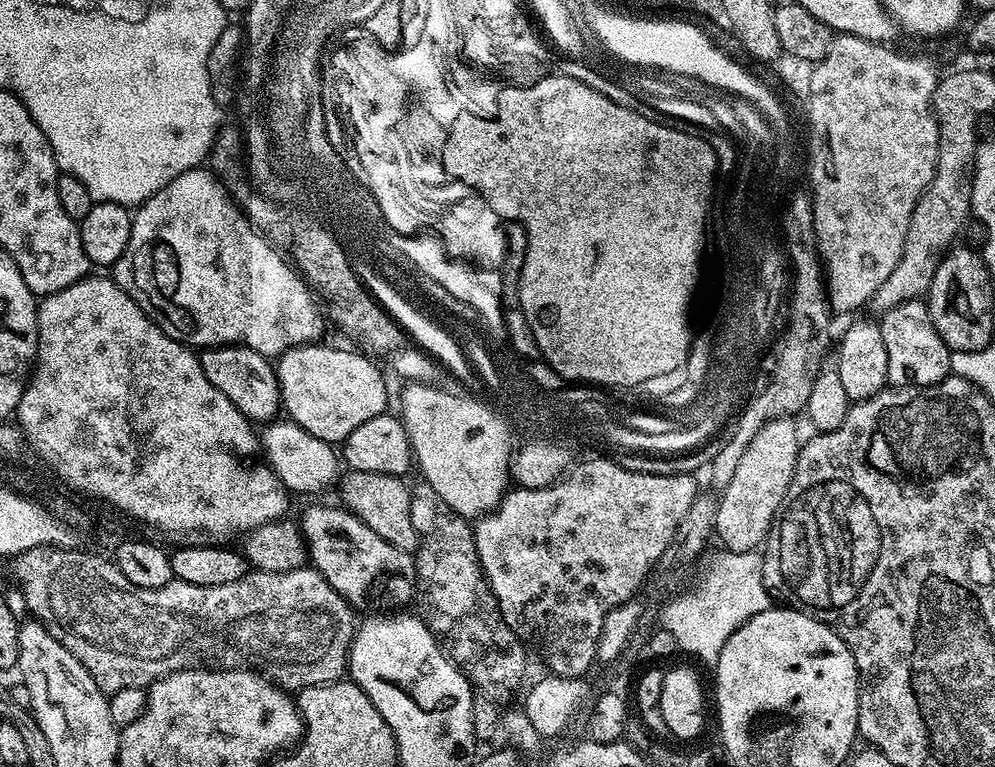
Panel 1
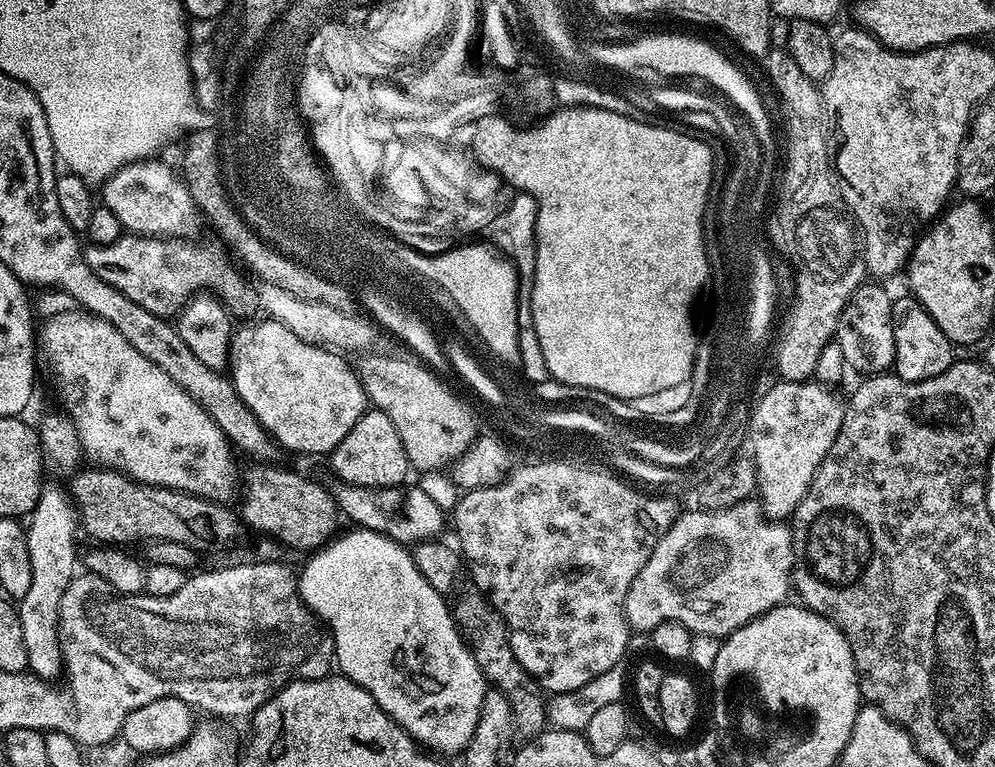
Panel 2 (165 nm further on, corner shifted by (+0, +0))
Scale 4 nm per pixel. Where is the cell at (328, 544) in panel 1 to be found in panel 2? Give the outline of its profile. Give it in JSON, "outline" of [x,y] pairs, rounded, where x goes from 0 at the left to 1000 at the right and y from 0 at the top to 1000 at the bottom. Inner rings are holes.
{"outline":[[[265,602],[259,610],[253,610],[243,621],[243,641],[245,648],[241,652],[239,671],[246,684],[249,683],[257,694],[263,694],[266,700],[280,705],[282,711],[290,714],[310,714],[317,717],[326,713],[335,699],[339,698],[338,673],[338,648],[333,640],[330,641],[318,626],[313,626],[310,621],[305,621],[302,615],[292,615],[289,610],[280,610],[280,604]]]}

